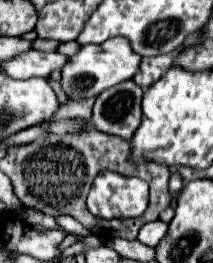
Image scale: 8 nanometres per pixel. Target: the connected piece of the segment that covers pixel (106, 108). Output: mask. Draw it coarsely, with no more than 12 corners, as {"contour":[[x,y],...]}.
{"contour":[[133,80],[97,96],[89,124],[131,140],[143,90]]}

